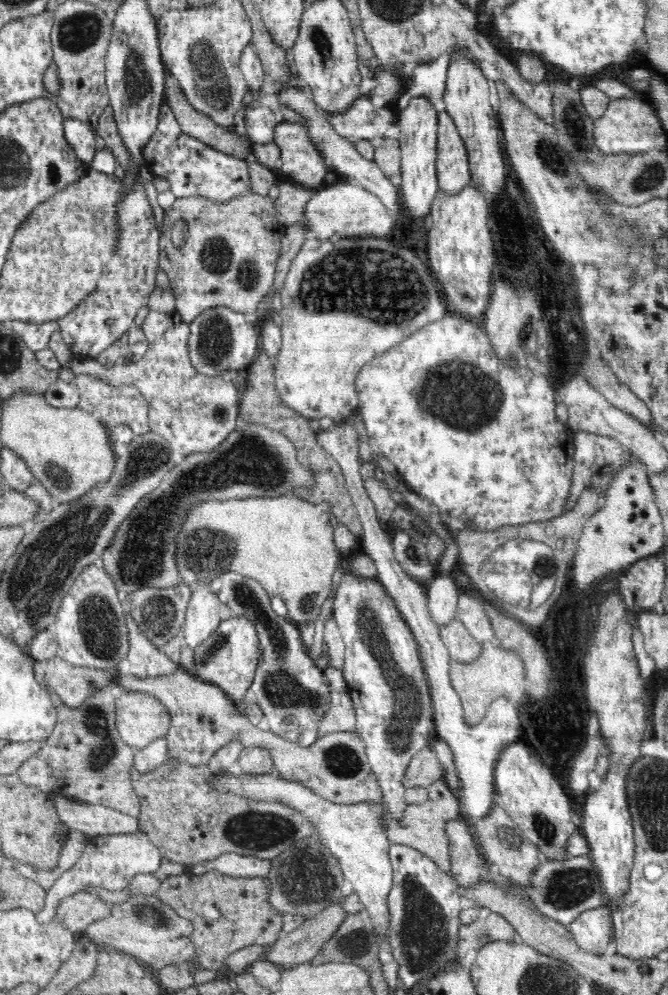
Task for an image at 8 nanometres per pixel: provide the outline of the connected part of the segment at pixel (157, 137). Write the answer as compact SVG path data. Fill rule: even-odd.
M166 102L160 107L156 130L145 144L142 158L147 176L166 178L170 182L169 190L176 199L200 195L208 201L222 204L251 190L249 160L236 158L188 136Z

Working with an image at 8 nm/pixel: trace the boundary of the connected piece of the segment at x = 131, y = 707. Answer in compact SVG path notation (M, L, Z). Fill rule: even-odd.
M134 690L125 691L115 699L115 717L121 739L134 751L166 737L171 725L164 703Z

